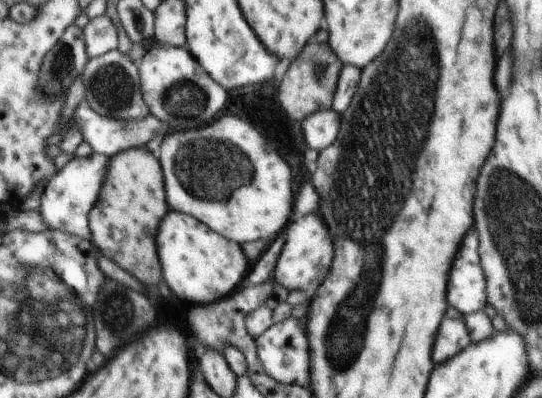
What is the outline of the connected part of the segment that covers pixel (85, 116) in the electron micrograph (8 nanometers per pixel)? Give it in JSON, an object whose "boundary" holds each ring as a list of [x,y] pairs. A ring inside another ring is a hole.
{"boundary":[[[85,98],[81,100],[75,110],[73,123],[80,127],[83,139],[89,143],[93,152],[99,152],[110,157],[131,148],[146,148],[147,142],[151,141],[153,137],[157,137],[157,135],[165,137],[167,133],[171,132],[171,129],[166,129],[164,123],[153,114],[149,114],[140,120],[115,119],[93,111]]]}

